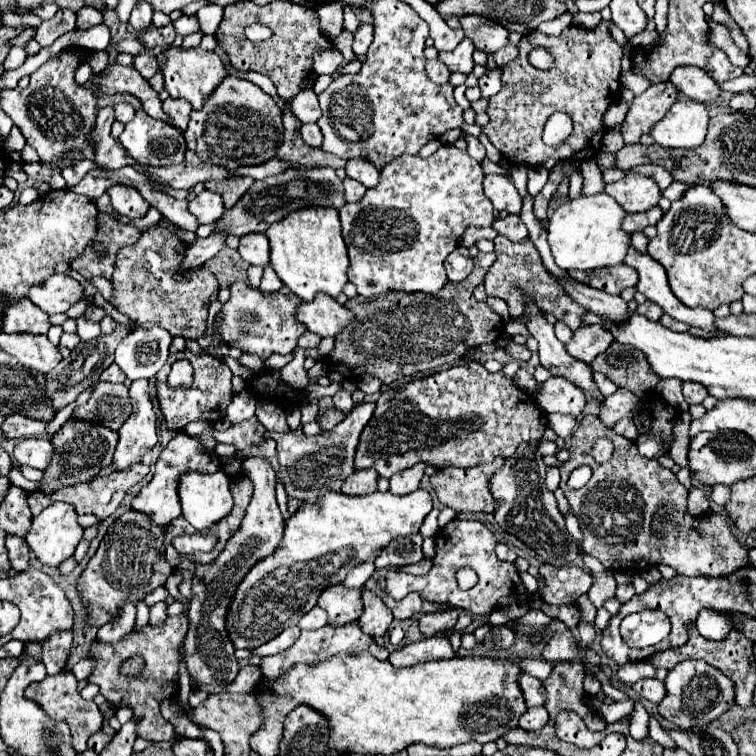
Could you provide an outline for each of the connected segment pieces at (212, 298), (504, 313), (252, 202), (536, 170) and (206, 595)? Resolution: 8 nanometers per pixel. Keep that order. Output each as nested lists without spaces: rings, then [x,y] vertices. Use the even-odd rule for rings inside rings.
[[[150,227],[140,235],[134,245],[126,245],[118,251],[116,267],[112,275],[114,285],[114,299],[112,305],[134,319],[140,327],[162,327],[170,331],[174,337],[198,339],[206,333],[206,319],[210,303],[218,301],[218,279],[214,273],[208,273],[204,265],[198,269],[186,269],[188,285],[182,291],[174,291],[174,273],[182,269],[182,261],[186,255],[188,243],[184,243],[174,233],[168,233],[162,227]],[[182,247],[182,251],[178,251]]]
[[[488,297],[486,299],[486,305],[494,311],[494,313],[498,313],[502,319],[504,319],[504,323],[508,323],[510,321],[510,313],[508,313],[508,305],[504,303],[504,301],[500,301],[498,297]]]
[[[314,167],[314,169],[288,169],[282,175],[272,175],[262,181],[256,181],[250,191],[230,209],[224,211],[218,221],[216,231],[226,231],[232,235],[248,235],[254,231],[264,233],[272,223],[282,221],[288,213],[306,209],[306,207],[334,207],[342,209],[346,205],[344,183],[336,175],[334,167]]]
[[[530,167],[528,169],[528,193],[532,197],[536,197],[542,191],[546,181],[548,181],[548,169],[546,167]]]
[[[246,457],[242,463],[246,477],[254,483],[254,495],[248,505],[246,517],[240,529],[230,537],[224,551],[208,565],[198,565],[192,579],[192,597],[188,605],[190,629],[184,637],[184,659],[192,681],[204,683],[230,683],[238,675],[238,659],[234,657],[234,643],[226,633],[226,613],[234,599],[234,589],[242,583],[242,577],[260,561],[268,557],[282,541],[284,519],[276,503],[276,471],[264,457]]]

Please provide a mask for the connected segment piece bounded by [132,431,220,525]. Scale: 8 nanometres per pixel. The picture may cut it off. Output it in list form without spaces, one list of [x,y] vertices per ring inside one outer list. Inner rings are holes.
[[[178,431],[178,437],[174,437],[166,449],[162,451],[162,455],[156,461],[156,473],[152,477],[152,481],[142,487],[142,491],[134,497],[132,501],[132,509],[138,509],[142,513],[148,513],[150,519],[158,525],[168,525],[172,519],[180,517],[180,501],[178,501],[178,477],[182,477],[182,473],[214,473],[216,469],[220,469],[218,463],[218,455],[210,453],[208,447],[204,447],[204,443],[198,437],[188,435],[186,431]]]

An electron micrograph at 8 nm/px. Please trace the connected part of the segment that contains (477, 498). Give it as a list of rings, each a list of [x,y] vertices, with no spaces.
[[[500,461],[470,469],[442,469],[430,483],[440,503],[456,513],[494,513],[496,501],[490,493],[490,477],[498,469]]]

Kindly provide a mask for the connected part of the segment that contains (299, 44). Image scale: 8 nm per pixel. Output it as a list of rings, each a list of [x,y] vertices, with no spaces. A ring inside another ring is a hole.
[[[242,1],[224,7],[224,19],[216,31],[216,39],[220,47],[226,51],[230,63],[238,71],[258,71],[268,75],[278,89],[278,95],[284,101],[290,101],[298,91],[302,91],[302,83],[312,75],[314,59],[312,55],[318,51],[332,49],[332,41],[320,31],[318,13],[306,5],[298,5],[294,1],[274,1],[270,5],[258,7],[252,1]],[[260,23],[272,29],[272,37],[262,43],[252,43],[246,39],[246,25]]]

